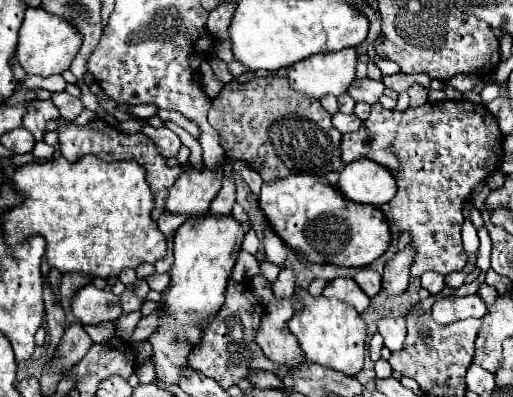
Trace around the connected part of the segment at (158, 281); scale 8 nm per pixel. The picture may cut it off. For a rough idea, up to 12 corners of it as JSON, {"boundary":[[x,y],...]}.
{"boundary":[[152,274],[146,278],[152,290],[164,292],[170,274]]}

